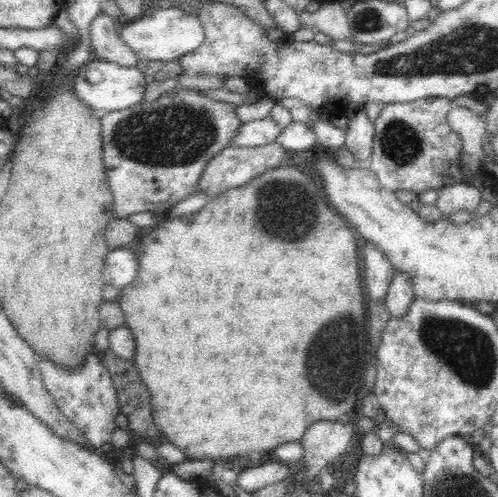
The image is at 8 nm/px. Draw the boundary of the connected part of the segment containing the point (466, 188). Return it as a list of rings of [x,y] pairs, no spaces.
[[[456,183],[439,189],[434,204],[440,208],[444,217],[456,210],[475,211],[482,200],[480,189],[466,183]]]

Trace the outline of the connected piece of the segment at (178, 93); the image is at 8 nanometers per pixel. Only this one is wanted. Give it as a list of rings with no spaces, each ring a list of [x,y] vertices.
[[[180,85],[176,86],[177,89],[173,89],[170,93],[161,94],[158,100],[154,102],[139,103],[124,110],[116,110],[110,113],[102,113],[100,118],[100,127],[102,127],[102,148],[103,148],[103,159],[104,168],[106,171],[106,177],[108,177],[108,185],[110,185],[110,191],[113,196],[113,218],[125,218],[127,219],[130,214],[138,214],[138,212],[164,212],[171,206],[184,200],[191,194],[198,193],[198,182],[200,182],[200,176],[204,172],[206,165],[216,156],[219,152],[222,152],[224,148],[230,147],[232,144],[232,138],[238,134],[238,130],[242,128],[242,122],[238,118],[236,113],[237,106],[234,104],[221,102],[220,100],[213,100],[208,97],[206,93],[202,93],[201,90],[195,90],[185,88]]]

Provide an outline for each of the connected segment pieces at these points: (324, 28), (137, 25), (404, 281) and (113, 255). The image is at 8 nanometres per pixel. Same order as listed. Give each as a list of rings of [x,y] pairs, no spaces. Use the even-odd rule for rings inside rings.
[[[340,1],[324,2],[315,12],[298,12],[298,20],[302,27],[310,28],[314,33],[323,32],[336,40],[354,42],[347,13],[340,5]]]
[[[176,5],[170,8],[157,8],[133,21],[121,22],[120,33],[124,44],[138,55],[139,60],[164,61],[182,58],[196,50],[204,42],[204,27],[195,9]]]
[[[394,270],[394,278],[390,280],[387,289],[384,305],[392,317],[402,319],[411,308],[412,301],[415,300],[411,278],[403,272]]]
[[[115,248],[106,255],[102,271],[105,284],[112,284],[119,290],[135,279],[137,255],[126,248]]]

